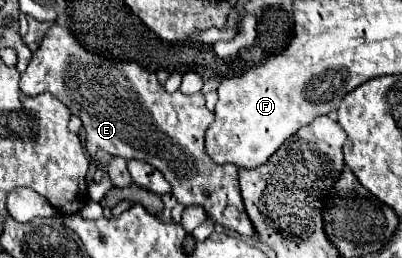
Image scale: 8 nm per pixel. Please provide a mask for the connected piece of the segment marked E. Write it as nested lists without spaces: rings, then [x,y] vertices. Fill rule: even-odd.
[[[55,24],[45,33],[39,49],[33,53],[27,69],[21,73],[21,91],[27,95],[39,95],[47,91],[63,105],[67,105],[67,109],[83,121],[83,145],[99,169],[103,167],[103,163],[99,163],[99,151],[105,151],[111,157],[123,157],[127,161],[145,161],[165,175],[165,179],[173,187],[173,195],[183,207],[199,205],[205,209],[207,217],[213,223],[237,231],[241,237],[255,235],[255,227],[251,225],[251,219],[247,217],[241,201],[237,167],[217,165],[205,151],[205,131],[213,123],[213,113],[205,107],[203,93],[165,93],[163,85],[157,81],[155,71],[145,69],[133,61],[123,61],[121,57],[115,59],[103,57],[101,53],[87,53],[87,49],[83,49],[69,26],[59,24]]]

